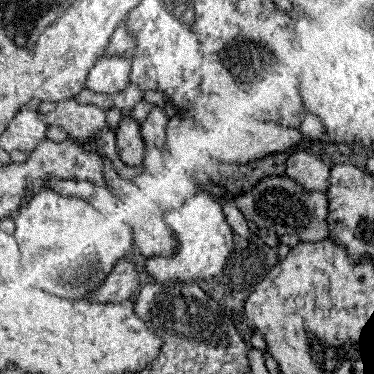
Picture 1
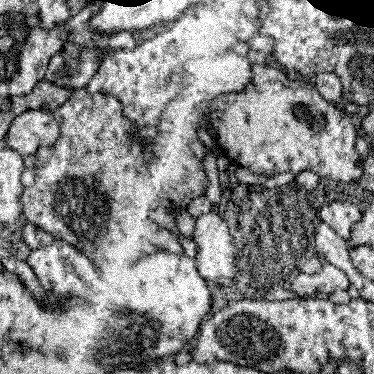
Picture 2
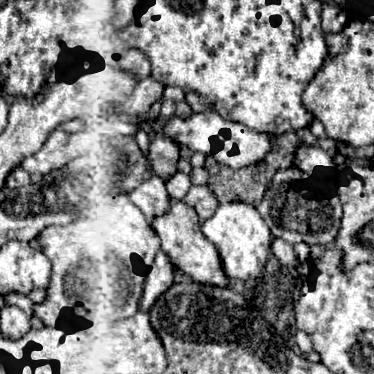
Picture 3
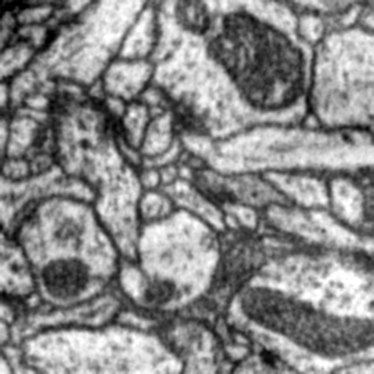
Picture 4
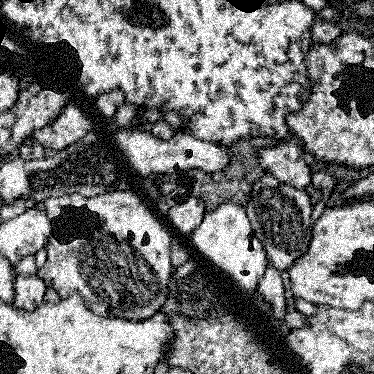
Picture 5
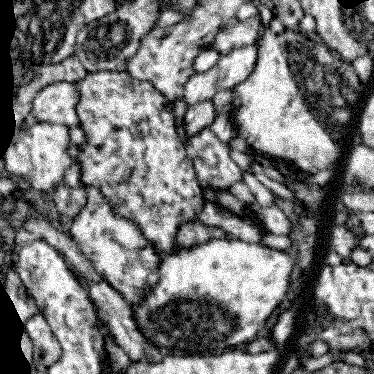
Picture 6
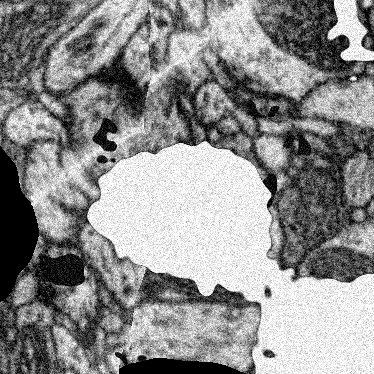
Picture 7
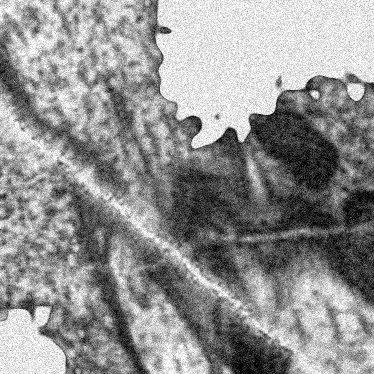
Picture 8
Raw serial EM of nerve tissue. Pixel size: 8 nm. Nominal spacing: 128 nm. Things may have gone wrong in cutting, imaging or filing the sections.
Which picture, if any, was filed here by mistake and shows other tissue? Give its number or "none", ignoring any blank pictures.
8

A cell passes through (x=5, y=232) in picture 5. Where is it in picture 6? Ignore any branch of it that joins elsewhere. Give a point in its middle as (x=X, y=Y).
(x=61, y=298)

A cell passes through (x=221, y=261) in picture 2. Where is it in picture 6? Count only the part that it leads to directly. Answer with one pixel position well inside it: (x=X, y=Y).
(x=276, y=221)

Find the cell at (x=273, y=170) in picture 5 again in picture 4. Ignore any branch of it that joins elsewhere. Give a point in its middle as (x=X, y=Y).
(x=304, y=188)

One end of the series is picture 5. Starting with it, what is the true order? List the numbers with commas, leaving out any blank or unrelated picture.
5, 3, 1, 4, 7, 6, 2

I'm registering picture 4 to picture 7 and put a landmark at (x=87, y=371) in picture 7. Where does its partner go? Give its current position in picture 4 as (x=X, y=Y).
(x=14, y=354)

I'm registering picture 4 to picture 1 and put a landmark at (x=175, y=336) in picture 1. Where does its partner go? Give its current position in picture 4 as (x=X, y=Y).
(x=174, y=356)

